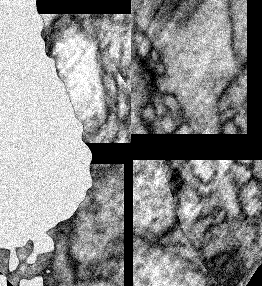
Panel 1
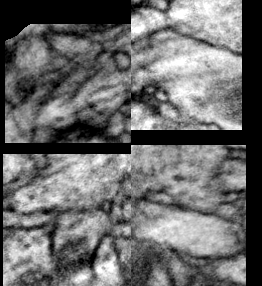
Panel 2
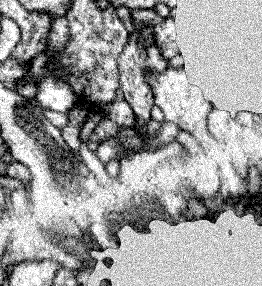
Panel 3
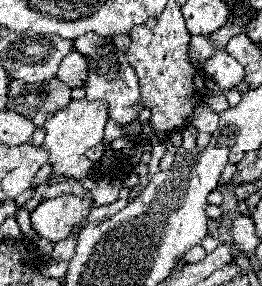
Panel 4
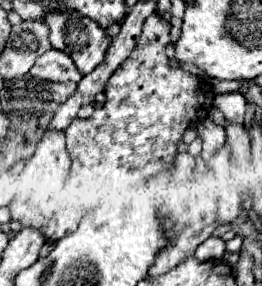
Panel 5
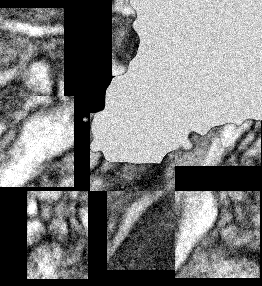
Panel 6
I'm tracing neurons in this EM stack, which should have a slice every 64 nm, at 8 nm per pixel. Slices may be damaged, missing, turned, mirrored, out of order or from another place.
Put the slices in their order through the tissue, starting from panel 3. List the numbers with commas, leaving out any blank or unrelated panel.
3, 4, 6, 1, 2, 5

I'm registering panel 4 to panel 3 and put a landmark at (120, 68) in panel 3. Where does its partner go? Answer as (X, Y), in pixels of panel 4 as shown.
(140, 90)

